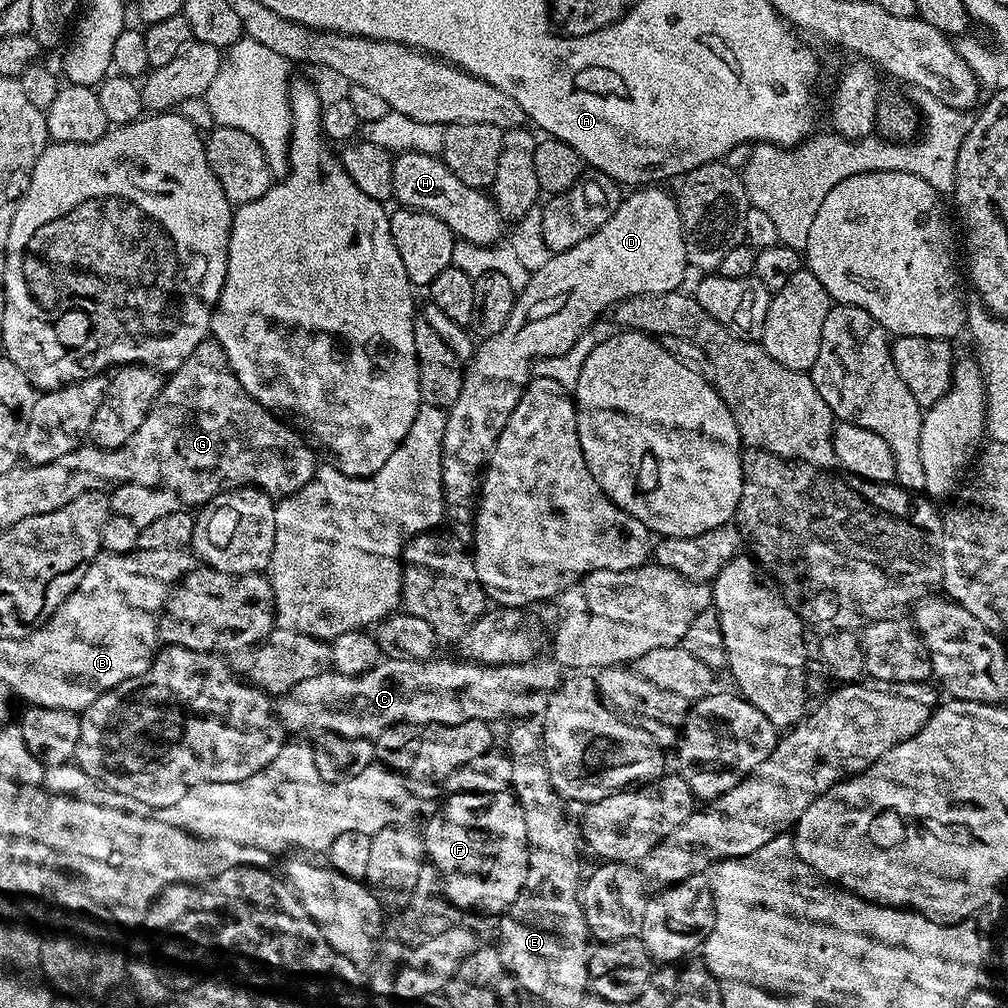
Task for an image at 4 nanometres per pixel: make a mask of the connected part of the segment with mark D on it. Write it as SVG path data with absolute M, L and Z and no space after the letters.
M640 186L621 199L618 210L590 238L582 238L578 246L565 252L549 255L548 261L528 277L526 286L519 289L516 305L502 330L493 336L485 336L477 343L476 352L467 361L462 378L462 394L458 402L447 409L446 434L442 434L442 486L447 523L452 523L451 535L461 542L474 536L474 501L480 491L482 473L492 455L494 446L514 414L514 406L524 393L524 387L532 376L532 366L547 356L560 356L576 345L578 338L593 327L600 315L631 296L649 296L674 292L681 287L684 275L690 272L686 242L682 230L682 218L676 205L676 197L664 186Z

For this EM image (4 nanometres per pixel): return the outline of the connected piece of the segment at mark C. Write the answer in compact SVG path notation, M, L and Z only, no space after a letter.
M537 658L525 664L475 664L473 660L390 660L381 659L374 670L366 670L366 674L351 676L338 674L331 670L317 674L314 678L306 678L306 682L298 682L289 692L275 701L276 717L289 733L292 732L333 732L346 738L366 738L372 740L386 726L394 726L398 722L410 722L427 726L429 724L457 724L471 720L523 721L525 718L539 717L546 710L550 698L560 685L562 672L551 659Z

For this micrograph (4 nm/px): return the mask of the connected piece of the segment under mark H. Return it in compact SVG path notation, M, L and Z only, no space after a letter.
M401 152L393 159L392 165L394 166L392 195L399 207L429 212L442 218L442 222L446 222L446 226L450 226L453 236L468 240L471 244L495 244L501 239L500 231L506 227L506 224L500 211L496 209L496 201L487 191L474 186L466 186L466 182L462 182L462 178L458 178L458 174L454 174L454 170L446 167L440 156L431 156L425 152Z

